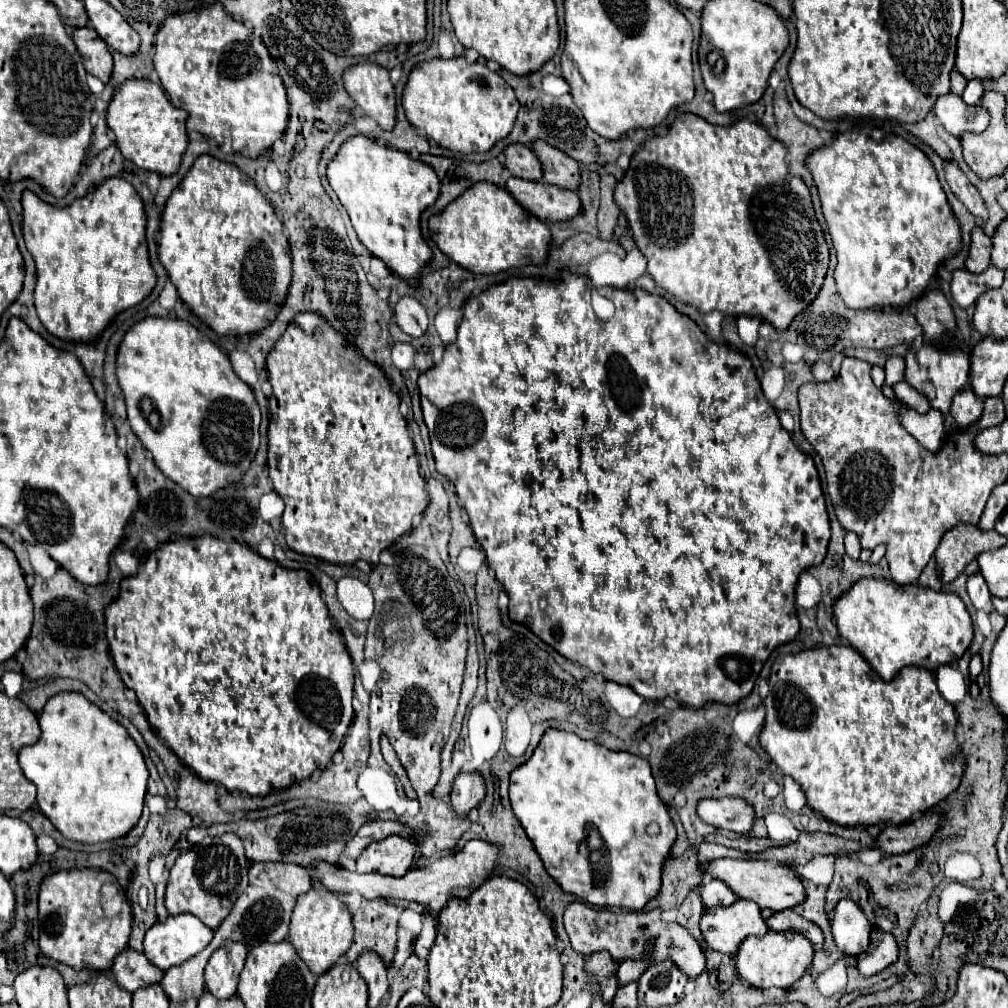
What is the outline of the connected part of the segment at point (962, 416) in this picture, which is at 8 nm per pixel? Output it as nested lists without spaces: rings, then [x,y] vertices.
[[[962,388],[954,398],[950,406],[950,416],[956,420],[958,426],[974,424],[982,414],[982,400],[976,398],[968,388]]]

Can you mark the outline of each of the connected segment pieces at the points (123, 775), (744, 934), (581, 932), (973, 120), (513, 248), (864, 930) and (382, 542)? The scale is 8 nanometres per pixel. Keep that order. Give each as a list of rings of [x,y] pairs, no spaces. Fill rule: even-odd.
[[[60,692],[52,696],[38,716],[42,736],[36,744],[24,746],[18,752],[18,762],[22,772],[38,788],[38,808],[48,816],[48,820],[70,840],[84,844],[96,844],[126,836],[142,814],[148,770],[130,734],[112,720],[106,712],[94,706],[84,694],[78,692]]]
[[[736,900],[730,906],[708,908],[700,918],[700,930],[708,948],[734,956],[744,938],[764,936],[768,926],[754,902]]]
[[[570,902],[564,912],[564,926],[570,938],[572,950],[584,958],[606,950],[616,964],[624,960],[644,960],[646,968],[660,964],[660,960],[672,960],[686,976],[698,976],[706,970],[706,960],[700,944],[676,922],[662,920],[662,908],[650,912],[616,912],[594,910],[582,902]]]
[[[956,94],[938,96],[934,114],[942,122],[942,126],[958,138],[964,132],[982,132],[988,126],[988,114],[976,106],[964,104]]]
[[[474,184],[468,188],[444,212],[430,216],[428,228],[432,240],[448,258],[476,274],[498,274],[508,268],[542,264],[548,256],[548,226],[524,210],[506,188],[496,188],[494,184]]]
[[[840,900],[832,912],[830,926],[834,942],[844,954],[858,956],[860,952],[866,952],[870,922],[858,904],[852,904],[852,900]]]
[[[302,312],[296,314],[292,324],[288,324],[284,336],[274,344],[272,352],[266,356],[266,370],[268,370],[268,382],[272,384],[272,396],[268,398],[268,410],[270,410],[270,424],[268,424],[268,474],[272,480],[274,490],[280,494],[280,498],[286,504],[286,510],[282,514],[284,524],[284,538],[288,548],[292,548],[298,554],[316,556],[326,562],[338,562],[338,564],[354,564],[356,560],[366,560],[370,564],[378,564],[378,556],[384,548],[388,548],[392,542],[396,542],[402,534],[410,532],[412,518],[422,514],[428,506],[428,494],[424,490],[424,478],[418,470],[418,458],[414,452],[414,444],[408,432],[408,424],[404,416],[400,414],[400,398],[392,390],[386,374],[380,366],[370,362],[358,348],[354,348],[344,336],[340,336],[324,316],[316,312]],[[316,330],[322,330],[322,336],[316,334]]]

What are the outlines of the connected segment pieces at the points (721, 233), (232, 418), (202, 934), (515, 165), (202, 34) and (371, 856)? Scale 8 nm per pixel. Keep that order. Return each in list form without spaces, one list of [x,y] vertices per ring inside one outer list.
[[[680,114],[674,124],[670,126],[670,132],[666,136],[656,136],[650,142],[642,146],[640,152],[634,156],[636,162],[630,162],[628,170],[624,172],[624,178],[618,182],[614,188],[614,202],[618,204],[620,212],[624,212],[630,230],[634,234],[634,242],[640,248],[640,252],[648,260],[648,274],[654,278],[658,286],[662,286],[668,294],[674,298],[696,306],[702,314],[720,310],[724,316],[758,316],[768,322],[772,322],[778,330],[784,330],[790,326],[792,318],[802,312],[816,296],[816,292],[822,286],[822,280],[826,276],[828,268],[828,244],[824,238],[824,232],[814,216],[812,202],[810,202],[810,192],[804,186],[804,182],[796,176],[788,180],[788,166],[786,166],[786,150],[784,146],[768,134],[768,130],[762,124],[740,120],[732,126],[716,126],[706,122],[702,116],[696,114]]]
[[[146,316],[124,334],[118,346],[116,378],[126,400],[130,426],[166,478],[196,498],[240,482],[260,444],[260,410],[250,386],[234,374],[228,356],[208,336],[202,336],[186,320]]]
[[[178,914],[178,916],[168,916],[166,920],[158,920],[144,936],[144,954],[146,958],[162,970],[180,966],[184,960],[196,956],[206,948],[208,942],[212,942],[214,930],[210,930],[206,924],[202,924],[196,916],[192,914]]]
[[[510,144],[508,148],[504,148],[504,158],[504,166],[512,176],[534,182],[542,180],[542,166],[526,144]]]
[[[220,2],[202,10],[170,14],[156,32],[154,50],[160,84],[172,104],[188,112],[190,130],[218,144],[230,136],[234,152],[248,148],[250,158],[258,158],[284,134],[288,100],[280,76],[274,74],[272,58],[264,42],[228,16]]]
[[[388,836],[388,840],[380,842],[374,840],[374,844],[368,844],[368,848],[358,856],[356,870],[404,876],[416,860],[416,850],[416,844],[402,836]]]

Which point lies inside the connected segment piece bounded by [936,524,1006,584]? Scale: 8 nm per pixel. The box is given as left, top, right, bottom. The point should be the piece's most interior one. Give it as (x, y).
(960, 546)

